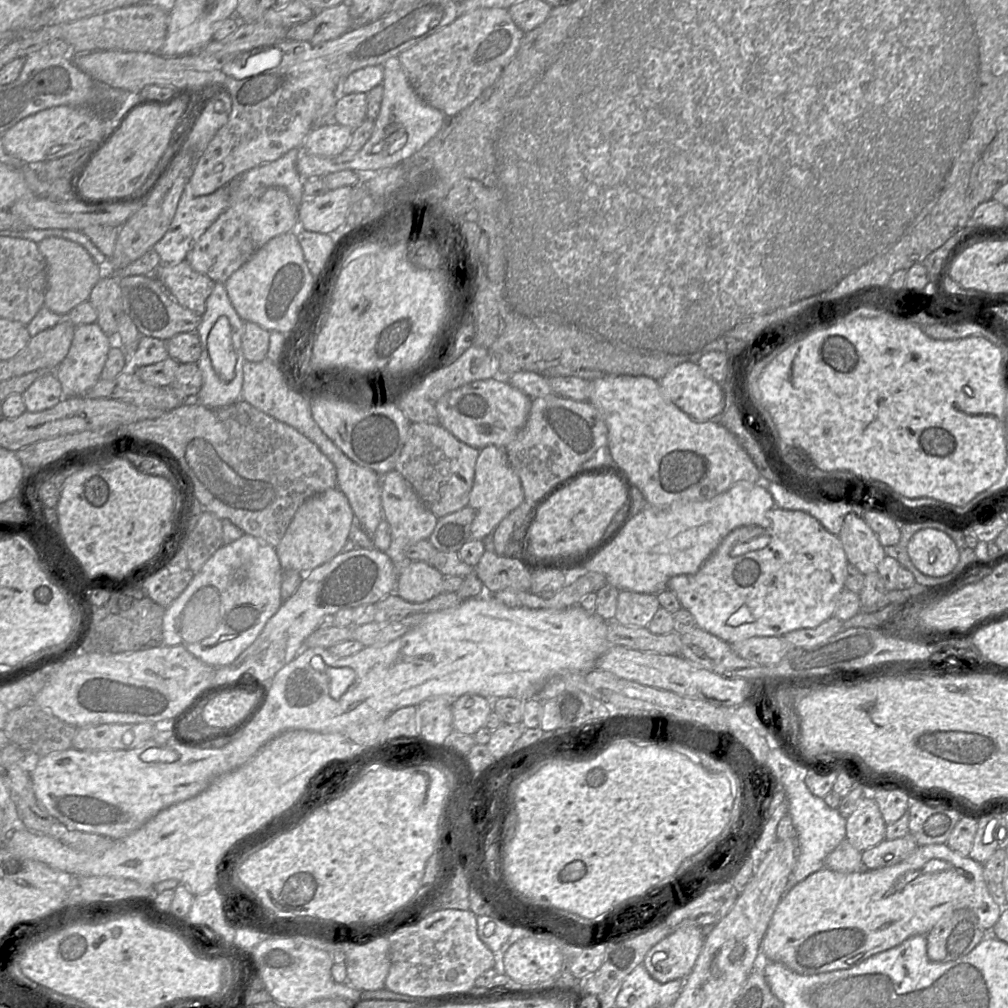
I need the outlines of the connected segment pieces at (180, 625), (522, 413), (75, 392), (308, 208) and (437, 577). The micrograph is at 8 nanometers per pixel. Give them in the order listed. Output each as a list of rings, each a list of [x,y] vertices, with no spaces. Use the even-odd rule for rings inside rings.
[[[244,534],[233,543],[222,546],[206,561],[201,570],[197,574],[194,574],[193,579],[182,594],[165,608],[163,617],[163,644],[166,646],[182,646],[199,660],[212,667],[229,665],[257,639],[267,621],[280,608],[283,602],[281,598],[282,571],[283,569],[275,548],[252,535]]]
[[[498,370],[498,376],[493,377],[493,378],[489,378],[489,379],[473,381],[473,382],[466,384],[466,385],[463,385],[457,389],[451,390],[451,391],[447,392],[446,394],[444,394],[439,400],[437,400],[434,405],[435,405],[436,411],[438,413],[439,425],[441,425],[445,429],[447,429],[457,439],[466,443],[467,445],[472,446],[472,447],[477,448],[477,449],[482,449],[482,448],[489,446],[489,445],[496,445],[499,447],[505,447],[508,443],[510,443],[516,437],[518,432],[525,425],[526,420],[527,420],[528,415],[529,415],[529,412],[530,412],[531,402],[532,402],[532,399],[529,396],[527,396],[526,394],[524,394],[520,390],[513,387],[507,381],[507,379],[505,377],[501,377],[499,375],[499,370]]]
[[[97,322],[75,326],[69,352],[62,363],[55,369],[55,376],[62,386],[63,398],[85,396],[100,380],[108,352],[114,342],[114,338],[104,333]]]
[[[353,186],[306,198],[299,205],[299,226],[311,232],[329,234],[346,221],[352,203]]]
[[[408,561],[400,572],[394,593],[412,602],[426,602],[443,592],[444,576],[424,561]]]

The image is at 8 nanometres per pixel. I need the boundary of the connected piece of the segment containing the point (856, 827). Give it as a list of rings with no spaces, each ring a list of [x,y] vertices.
[[[866,793],[846,822],[846,839],[859,851],[878,845],[885,839],[887,824],[870,793]]]

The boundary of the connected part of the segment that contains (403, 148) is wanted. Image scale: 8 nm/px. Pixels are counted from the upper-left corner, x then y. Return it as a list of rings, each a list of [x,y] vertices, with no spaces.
[[[398,56],[389,58],[383,66],[383,99],[369,140],[359,151],[346,149],[336,156],[317,156],[302,151],[297,170],[303,179],[322,177],[342,170],[353,170],[366,175],[365,172],[393,167],[418,152],[441,129],[446,120],[445,114],[417,94]]]

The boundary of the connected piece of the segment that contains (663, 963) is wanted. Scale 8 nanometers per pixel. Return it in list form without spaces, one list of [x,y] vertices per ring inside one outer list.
[[[682,926],[654,945],[643,965],[660,983],[686,979],[692,971],[704,944],[704,930]]]

